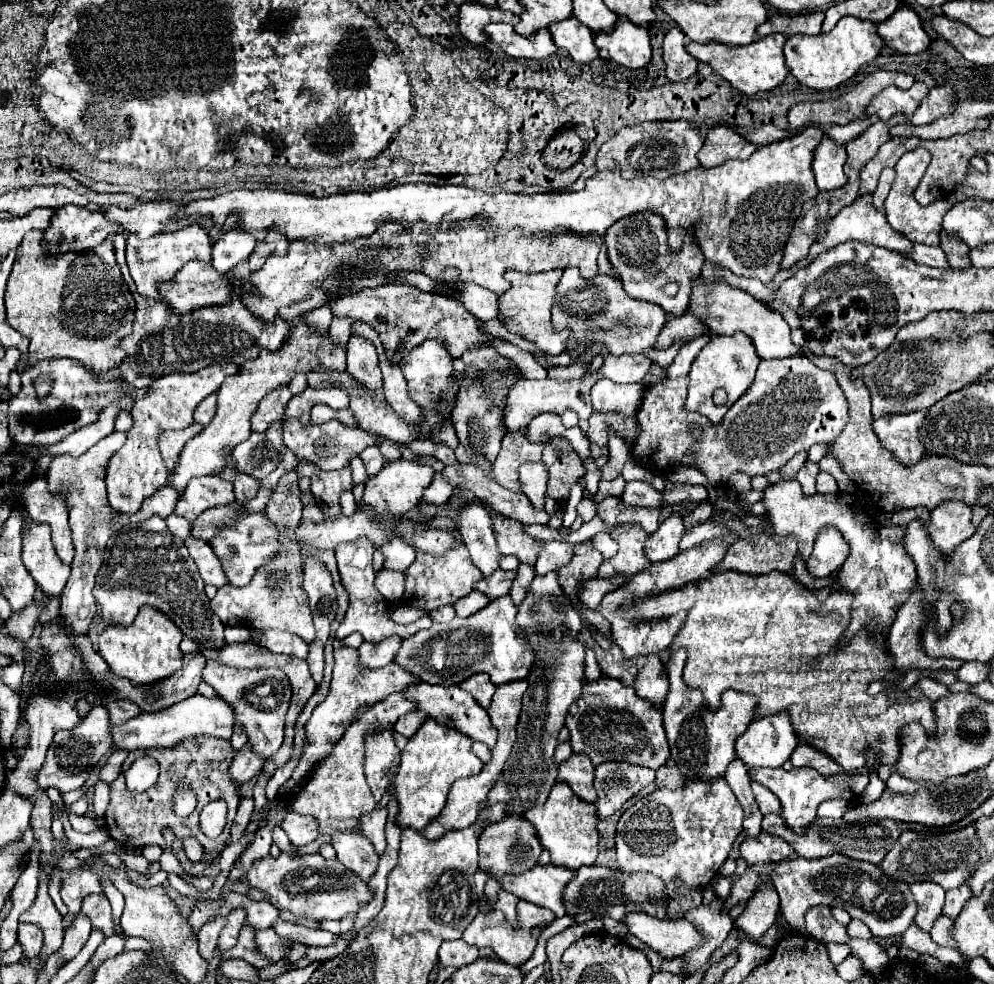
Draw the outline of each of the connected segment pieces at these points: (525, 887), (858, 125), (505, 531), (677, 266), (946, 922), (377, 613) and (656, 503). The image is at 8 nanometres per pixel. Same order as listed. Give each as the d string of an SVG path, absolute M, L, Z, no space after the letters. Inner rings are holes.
M538 864L532 870L526 870L524 874L518 876L506 874L506 878L496 878L496 880L506 892L512 892L514 896L532 902L536 906L544 906L552 910L556 916L564 916L562 890L574 876L576 876L574 870L560 868L554 864L546 866Z
M868 116L864 120L854 120L854 122L844 124L844 126L836 124L836 126L826 128L826 136L832 138L832 140L836 140L836 142L840 142L840 144L846 144L846 142L854 140L858 134L862 134L874 120L878 120L878 118L876 116Z
M492 514L492 526L494 532L498 534L498 550L502 554L512 554L516 556L522 564L536 566L538 552L540 552L540 542L530 538L530 534L524 532L524 524L506 516L496 516Z
M630 214L626 218L620 218L616 224L608 228L604 234L604 242L608 246L608 256L616 272L620 274L622 288L628 296L634 296L636 300L646 300L662 306L672 316L682 316L688 308L688 298L692 290L692 280L700 274L700 268L706 258L702 258L702 250L698 250L698 242L694 238L688 238L684 242L684 248L676 254L668 246L668 234L666 234L666 222L658 218L658 214ZM678 282L680 290L678 294L666 296L662 292L664 284Z
M940 916L936 922L934 922L934 926L932 926L932 940L936 942L936 944L940 944L940 946L952 946L952 948L956 948L954 944L954 940L952 940L952 920L950 918L946 918L946 916Z
M356 540L352 544L340 544L336 548L336 560L338 560L338 570L340 570L340 578L342 578L342 586L346 588L348 596L350 596L350 606L348 606L348 612L336 632L336 638L346 638L350 636L352 632L360 632L364 636L366 642L380 642L382 638L390 636L390 634L400 634L406 632L408 634L408 626L398 626L390 620L388 616L388 608L390 604L378 594L376 586L374 586L374 568L372 565L373 556L376 549L368 540Z
M628 482L622 494L622 502L628 506L642 506L642 508L660 508L662 498L660 494L646 482Z

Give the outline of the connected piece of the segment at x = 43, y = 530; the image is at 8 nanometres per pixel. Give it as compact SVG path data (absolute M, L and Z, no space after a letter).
M28 520L22 538L24 566L46 594L60 596L70 576L70 566L58 558L52 544L51 528L48 524L34 524Z

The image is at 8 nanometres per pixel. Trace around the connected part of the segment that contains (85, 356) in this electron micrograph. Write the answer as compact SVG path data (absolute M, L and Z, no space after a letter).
M38 230L28 232L18 248L18 256L8 278L4 306L6 306L6 322L16 332L20 332L30 340L28 364L32 366L44 358L62 356L78 360L96 372L108 372L112 368L118 368L122 358L126 356L118 346L118 340L132 332L134 298L126 282L122 280L112 240L104 240L100 246L90 248L86 252L48 256L42 250L42 232Z

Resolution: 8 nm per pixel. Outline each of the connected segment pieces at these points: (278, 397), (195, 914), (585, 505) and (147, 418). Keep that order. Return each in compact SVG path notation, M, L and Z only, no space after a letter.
M280 386L268 392L266 398L260 402L256 414L252 416L252 430L266 432L268 426L272 426L276 420L282 420L284 408L290 398L292 398L292 392L288 390L288 386Z
M222 898L218 900L218 902L198 902L198 906L192 910L192 914L190 914L190 918L188 918L188 922L194 926L194 930L198 932L200 930L200 926L204 924L204 922L208 922L214 914L216 914L216 910L222 906Z
M584 498L584 500L578 504L576 510L578 510L578 516L580 516L584 522L588 522L588 520L592 520L592 518L596 516L596 502Z
M210 364L196 372L174 372L158 378L150 386L150 394L134 404L134 426L128 432L128 442L114 454L114 458L110 458L106 472L106 478L110 478L108 500L114 510L134 514L140 510L144 498L152 496L156 490L167 484L168 471L164 470L164 462L158 452L158 434L168 429L179 430L190 426L194 422L192 414L196 406L208 394L216 392L222 386L224 378L234 374L238 374L238 366L234 364Z

